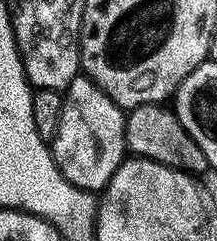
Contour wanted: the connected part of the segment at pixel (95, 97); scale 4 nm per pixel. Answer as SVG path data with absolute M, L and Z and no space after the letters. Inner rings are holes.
M83 76L76 78L74 84L63 95L64 107L60 110L60 127L56 130L56 139L51 139L50 149L56 166L74 184L83 190L103 192L108 189L110 180L118 168L126 161L126 124L128 119L102 88L95 86Z

